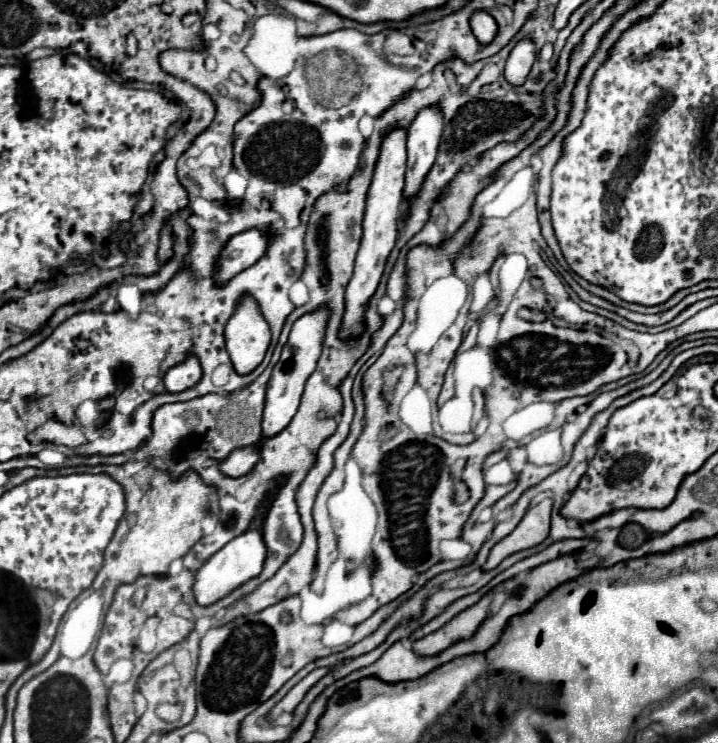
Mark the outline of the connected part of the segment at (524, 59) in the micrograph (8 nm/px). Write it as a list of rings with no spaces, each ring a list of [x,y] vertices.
[[[531,40],[519,42],[509,54],[509,60],[507,60],[507,66],[505,66],[505,80],[511,86],[523,86],[527,76],[529,76],[533,62],[535,62],[533,42]]]

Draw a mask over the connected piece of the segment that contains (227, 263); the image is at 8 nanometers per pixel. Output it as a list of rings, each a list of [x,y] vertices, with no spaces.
[[[247,230],[233,236],[223,248],[217,262],[217,282],[227,282],[233,274],[253,266],[269,248],[271,234],[263,230]]]

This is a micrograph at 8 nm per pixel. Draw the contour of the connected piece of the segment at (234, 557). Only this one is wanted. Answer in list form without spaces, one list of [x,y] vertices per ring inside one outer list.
[[[261,502],[249,528],[235,536],[231,542],[227,542],[219,552],[215,552],[195,574],[195,582],[193,582],[193,596],[195,596],[195,602],[199,606],[209,606],[217,600],[221,600],[223,596],[227,596],[231,590],[235,590],[237,586],[241,586],[243,582],[259,576],[259,572],[263,570],[263,564],[265,564],[265,558],[267,558],[267,546],[265,546],[265,540],[263,540],[263,520],[267,516],[267,508],[269,504],[267,502]]]

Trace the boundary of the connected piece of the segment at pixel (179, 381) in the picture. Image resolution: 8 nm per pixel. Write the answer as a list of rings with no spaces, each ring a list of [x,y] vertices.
[[[189,356],[183,364],[167,370],[167,374],[163,378],[163,384],[165,384],[167,392],[175,394],[175,392],[183,392],[183,390],[189,390],[189,388],[197,386],[199,380],[201,380],[201,366],[199,366],[197,358]]]

